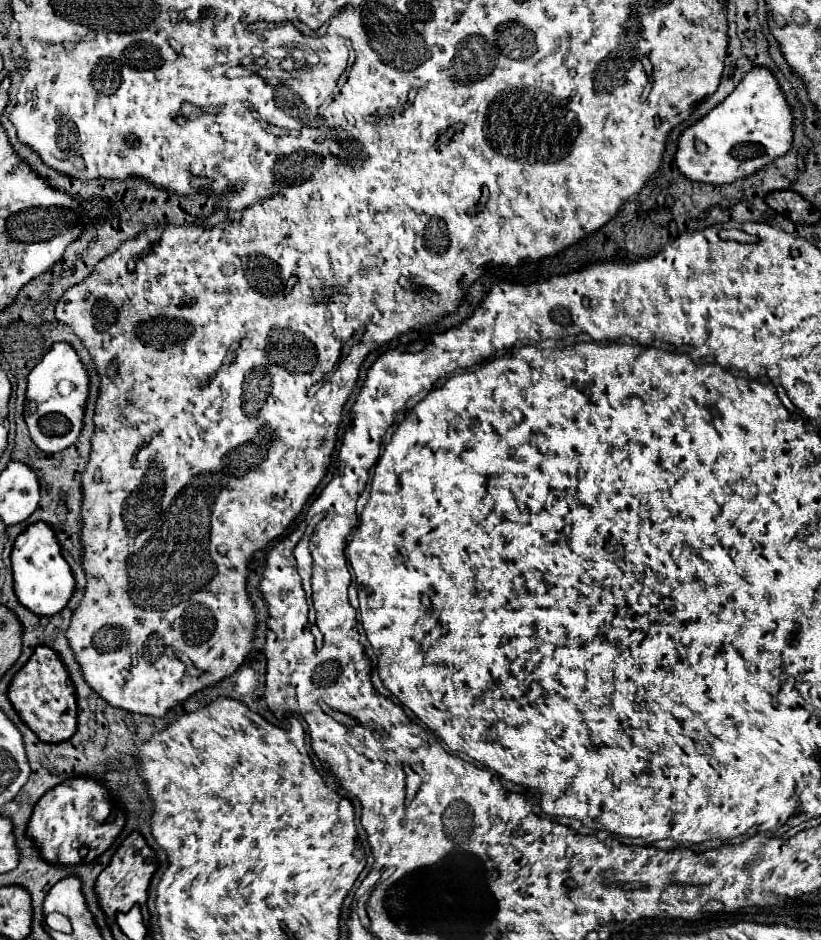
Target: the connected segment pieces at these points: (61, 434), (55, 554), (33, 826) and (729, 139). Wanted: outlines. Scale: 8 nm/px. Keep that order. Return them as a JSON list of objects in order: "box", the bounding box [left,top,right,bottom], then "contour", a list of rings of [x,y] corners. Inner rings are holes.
[{"box":[24,342,88,454],"contour":[[[56,342],[48,354],[28,374],[24,420],[32,442],[46,454],[62,452],[72,446],[84,424],[84,408],[88,398],[88,374],[70,344]]]},{"box":[12,524,74,616],"contour":[[[30,524],[14,542],[12,548],[12,574],[14,574],[14,592],[18,602],[38,616],[54,616],[60,612],[74,592],[74,576],[70,566],[60,554],[56,534],[48,524]]]},{"box":[26,778,124,866],"contour":[[[72,778],[52,788],[38,800],[26,828],[26,836],[34,840],[40,856],[54,866],[74,866],[96,860],[106,852],[124,828],[124,814],[112,816],[112,802],[102,782],[92,778]]]},{"box":[676,68,792,184],"contour":[[[752,68],[736,90],[714,110],[686,128],[678,138],[676,168],[688,180],[704,184],[730,184],[746,178],[778,156],[784,156],[792,146],[792,112],[774,74],[766,68]],[[696,142],[706,146],[706,152],[696,150]]]}]

